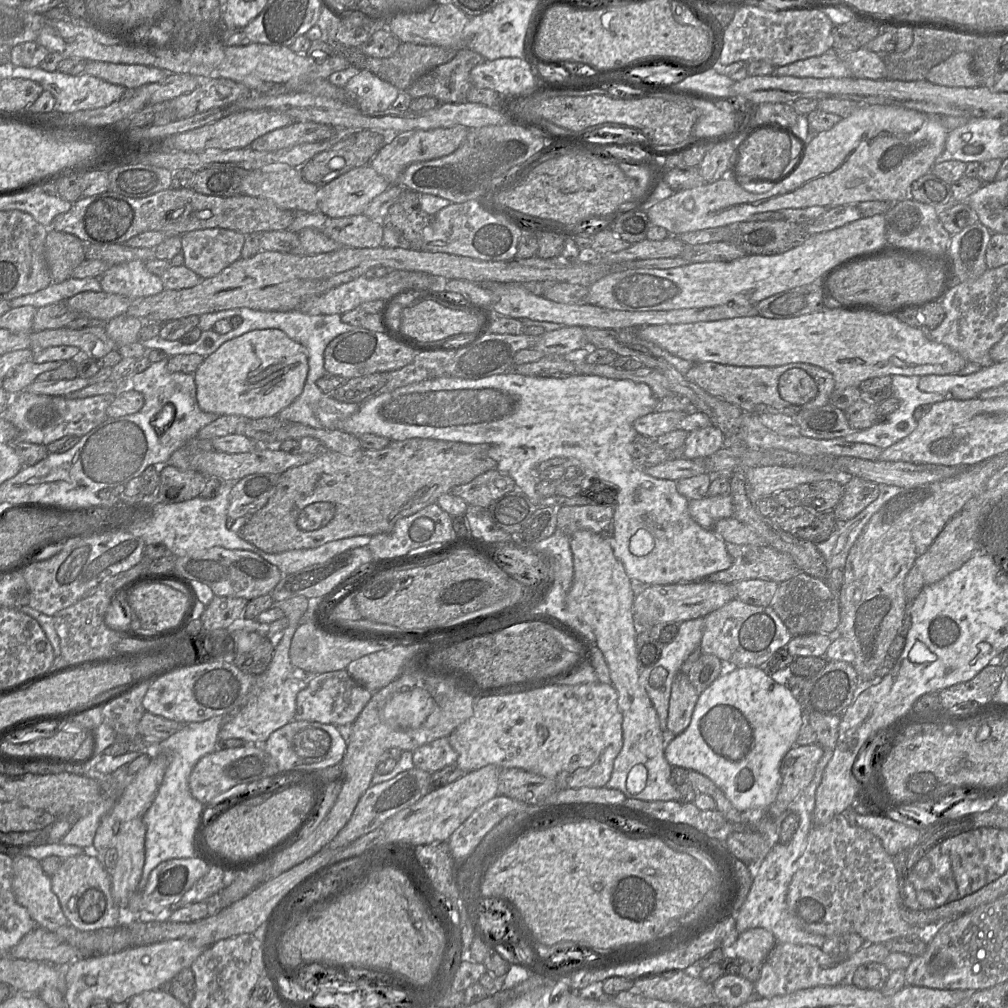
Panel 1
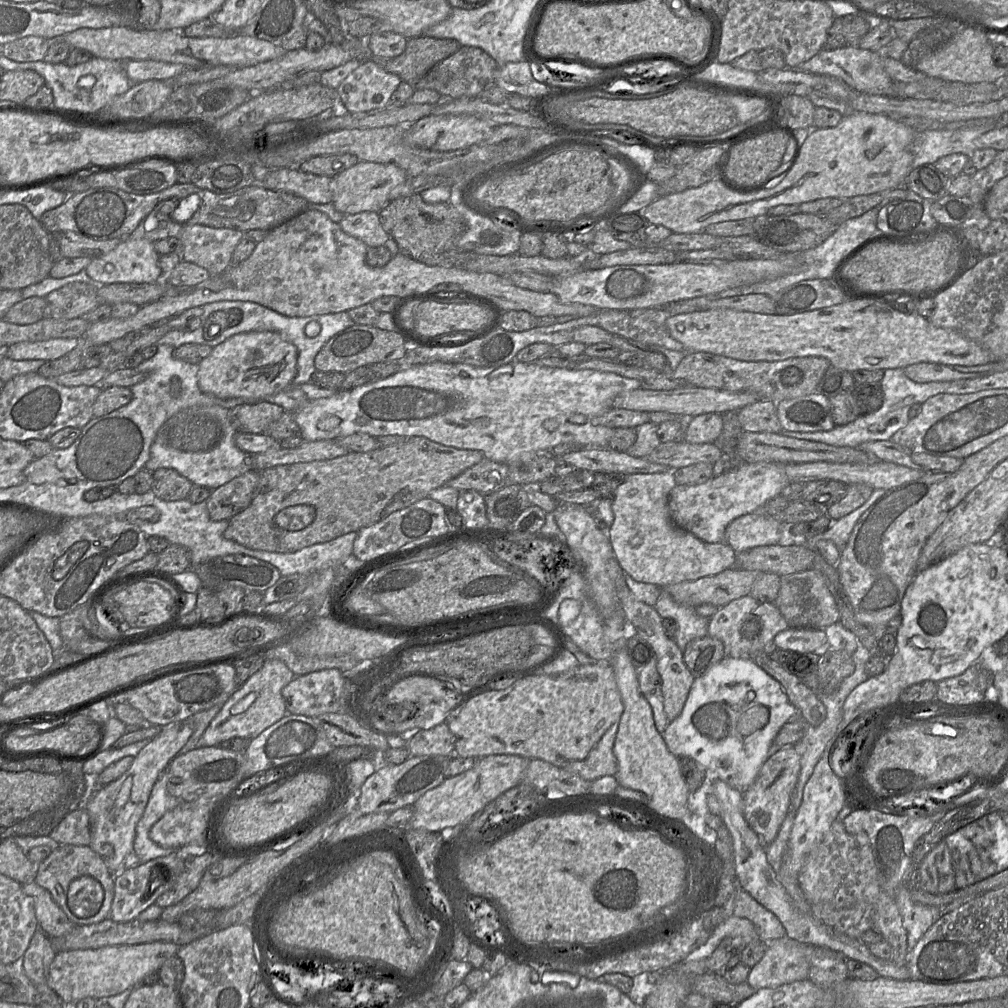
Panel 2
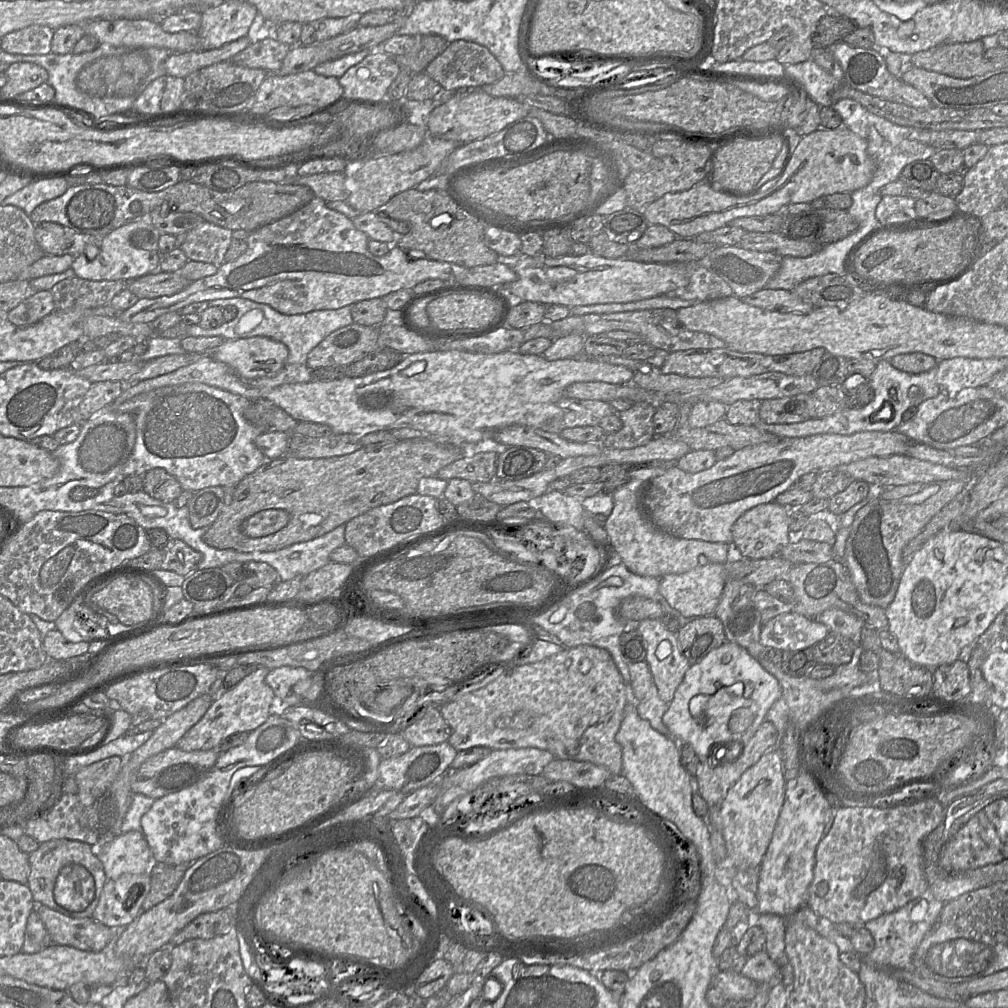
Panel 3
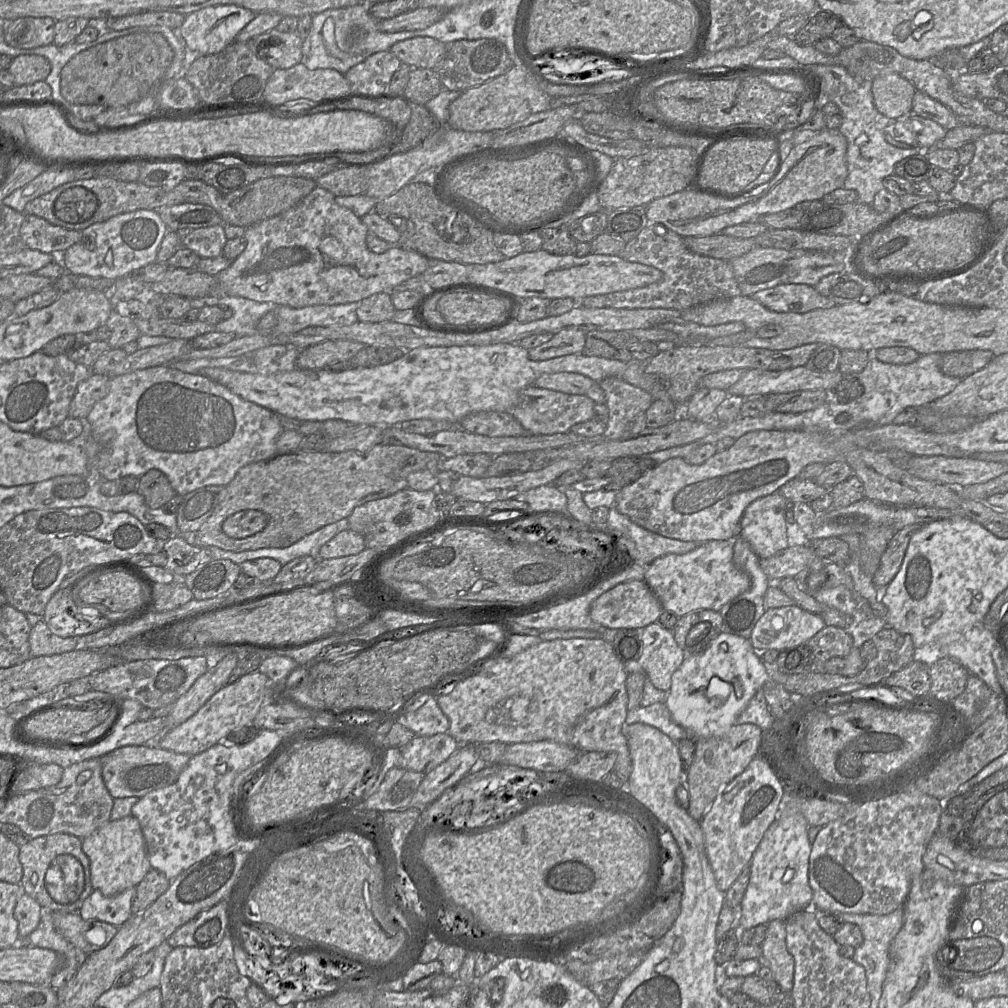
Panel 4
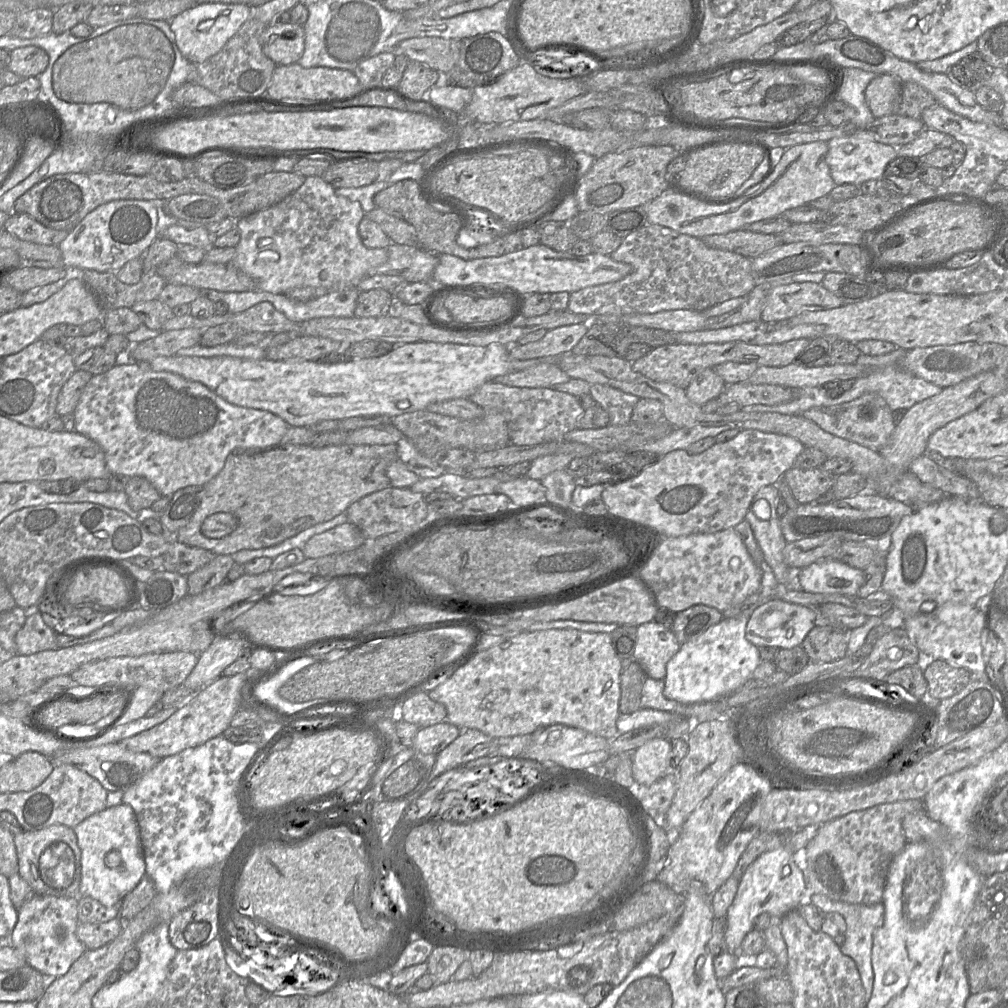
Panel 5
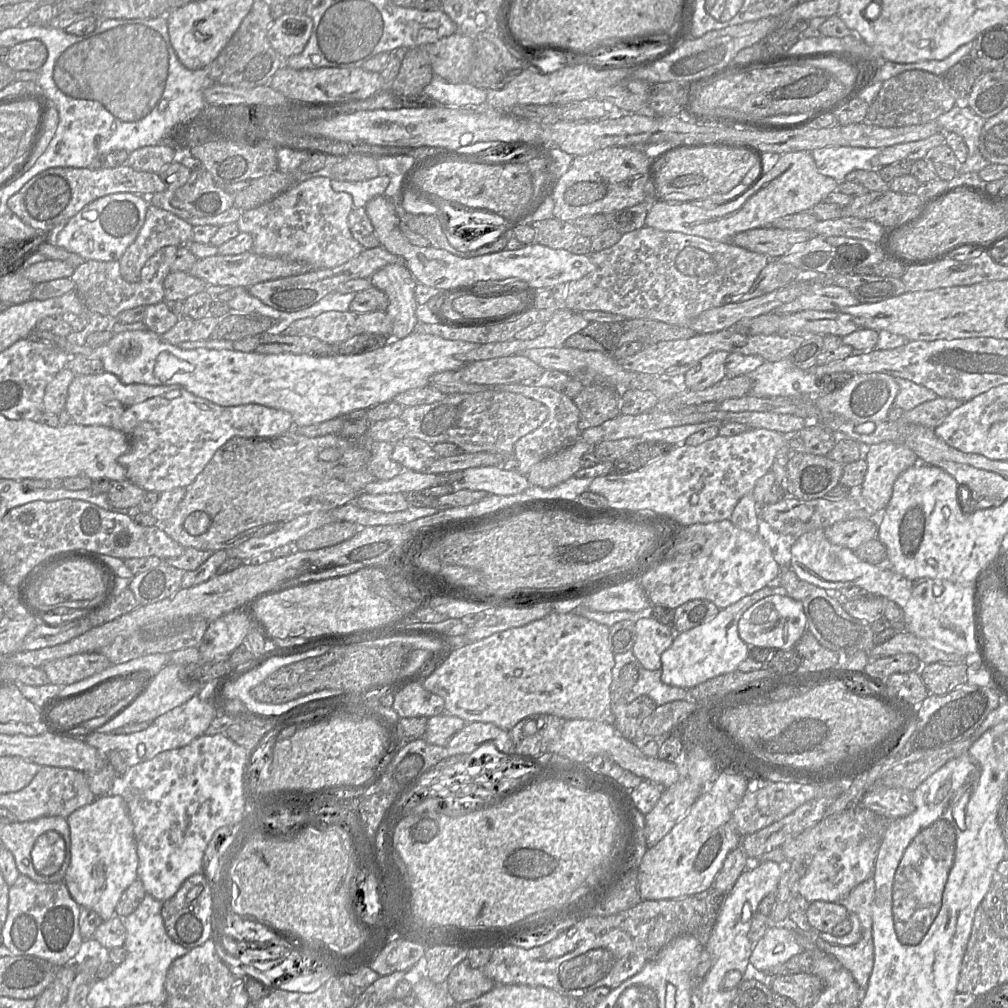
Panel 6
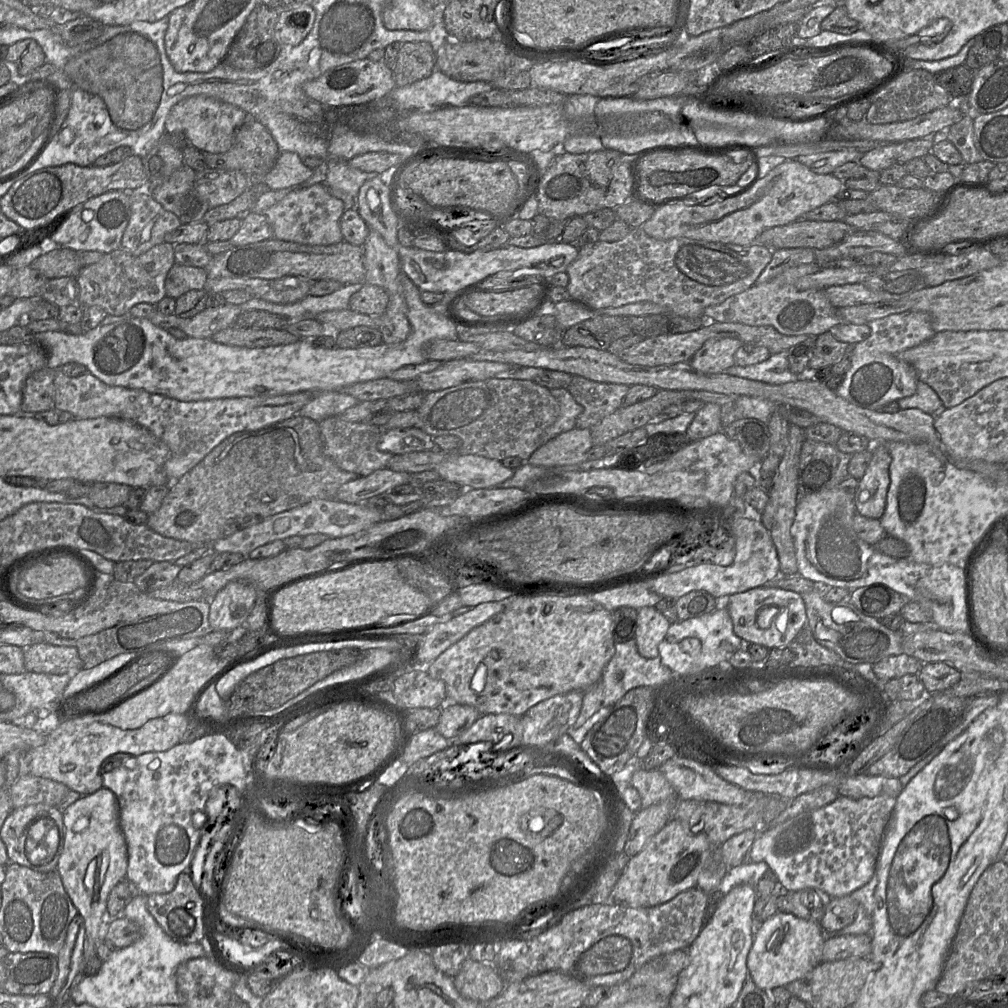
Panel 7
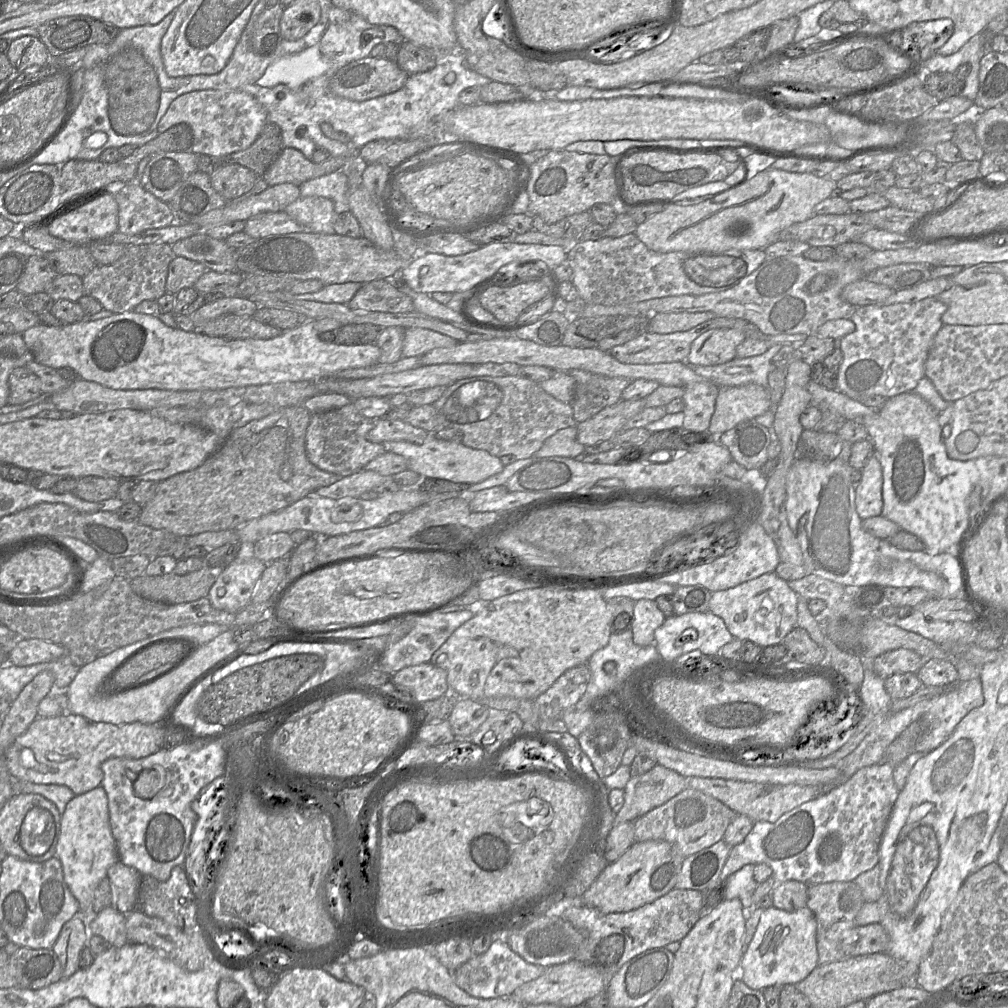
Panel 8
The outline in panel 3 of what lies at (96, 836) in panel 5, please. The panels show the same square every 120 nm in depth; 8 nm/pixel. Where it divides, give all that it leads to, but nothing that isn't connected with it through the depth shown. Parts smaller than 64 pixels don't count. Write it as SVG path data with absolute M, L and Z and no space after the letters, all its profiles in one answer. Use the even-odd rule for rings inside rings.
M129 831L104 840L96 848L107 879L123 874L142 874L152 865L152 854L142 831Z

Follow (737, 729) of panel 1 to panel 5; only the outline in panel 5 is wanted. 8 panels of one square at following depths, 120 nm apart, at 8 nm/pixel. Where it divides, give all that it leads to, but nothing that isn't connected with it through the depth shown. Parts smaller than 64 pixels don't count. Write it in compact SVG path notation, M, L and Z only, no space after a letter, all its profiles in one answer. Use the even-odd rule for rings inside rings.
M743 616L723 618L697 638L681 644L679 651L666 666L664 696L683 704L708 702L734 692L752 678L752 673L762 660L759 657L758 647L746 639L745 631L748 620L749 617Z

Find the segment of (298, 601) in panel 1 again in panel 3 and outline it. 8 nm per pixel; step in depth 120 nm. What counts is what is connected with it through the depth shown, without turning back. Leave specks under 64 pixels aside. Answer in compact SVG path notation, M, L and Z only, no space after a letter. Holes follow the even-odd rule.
M259 667L244 677L233 689L224 692L212 702L204 716L178 741L176 747L185 751L214 750L228 736L238 732L251 732L264 724L272 714L279 714L279 700L265 679L269 669Z

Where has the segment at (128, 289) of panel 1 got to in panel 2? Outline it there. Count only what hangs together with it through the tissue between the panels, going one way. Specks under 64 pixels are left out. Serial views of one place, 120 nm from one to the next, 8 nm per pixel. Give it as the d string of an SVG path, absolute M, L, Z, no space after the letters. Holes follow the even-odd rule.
M129 237L105 256L92 259L85 271L96 285L153 283L163 280L158 260L154 242Z

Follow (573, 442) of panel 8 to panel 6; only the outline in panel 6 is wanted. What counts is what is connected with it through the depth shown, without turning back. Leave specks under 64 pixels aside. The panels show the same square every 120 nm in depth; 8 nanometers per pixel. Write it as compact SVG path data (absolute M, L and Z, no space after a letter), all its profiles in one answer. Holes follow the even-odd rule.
M581 438L572 446L533 465L527 474L531 485L554 487L573 477L581 468L581 459L592 446Z

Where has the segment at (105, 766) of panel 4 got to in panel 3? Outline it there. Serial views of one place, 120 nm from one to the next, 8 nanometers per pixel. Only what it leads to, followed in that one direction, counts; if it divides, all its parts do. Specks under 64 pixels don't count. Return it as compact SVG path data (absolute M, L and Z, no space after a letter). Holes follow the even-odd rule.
M177 747L153 755L138 770L131 785L132 792L133 794L143 794L153 799L178 792L212 774L218 755L219 753L216 750L185 752Z

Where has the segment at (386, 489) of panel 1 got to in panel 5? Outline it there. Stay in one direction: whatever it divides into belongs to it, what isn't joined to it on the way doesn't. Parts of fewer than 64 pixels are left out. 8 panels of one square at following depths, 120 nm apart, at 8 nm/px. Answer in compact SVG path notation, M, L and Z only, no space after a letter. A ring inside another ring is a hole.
M279 443L265 449L237 449L227 457L223 469L203 486L199 508L173 539L209 550L215 555L232 555L240 550L275 546L313 525L332 519L360 498L391 486L386 470L397 459L396 444L344 443L317 448Z

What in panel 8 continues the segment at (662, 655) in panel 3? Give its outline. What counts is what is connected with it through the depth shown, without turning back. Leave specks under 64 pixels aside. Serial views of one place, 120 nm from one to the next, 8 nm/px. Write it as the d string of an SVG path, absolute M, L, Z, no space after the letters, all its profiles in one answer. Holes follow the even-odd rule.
M655 600L635 601L632 627L633 641L639 646L648 646L654 640L654 631L662 625L666 616L658 608Z

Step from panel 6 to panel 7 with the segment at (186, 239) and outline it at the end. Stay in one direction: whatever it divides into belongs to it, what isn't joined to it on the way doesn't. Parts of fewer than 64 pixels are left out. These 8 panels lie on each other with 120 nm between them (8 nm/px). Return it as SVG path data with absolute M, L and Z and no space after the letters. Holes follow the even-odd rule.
M134 189L127 193L130 219L122 236L121 248L130 254L140 255L163 243L165 235L178 228L181 222L148 191Z

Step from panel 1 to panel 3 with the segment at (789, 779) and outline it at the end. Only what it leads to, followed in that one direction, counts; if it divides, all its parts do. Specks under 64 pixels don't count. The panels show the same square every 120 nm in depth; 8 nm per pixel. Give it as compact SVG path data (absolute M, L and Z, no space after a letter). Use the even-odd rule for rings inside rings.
M779 750L767 751L756 764L741 775L719 804L723 822L723 837L727 846L728 856L732 859L737 870L759 868L771 842L784 801L785 778L781 754Z

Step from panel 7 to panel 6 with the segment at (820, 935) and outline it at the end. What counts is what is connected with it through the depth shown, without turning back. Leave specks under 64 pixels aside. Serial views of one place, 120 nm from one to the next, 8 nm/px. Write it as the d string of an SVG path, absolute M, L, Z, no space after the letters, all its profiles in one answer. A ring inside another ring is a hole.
M788 925L768 927L765 935L754 944L751 951L749 978L769 984L774 977L764 972L782 965L791 957L803 952L803 947L796 940L797 929Z

